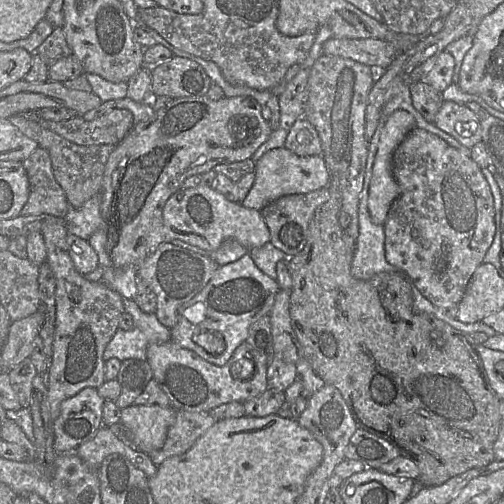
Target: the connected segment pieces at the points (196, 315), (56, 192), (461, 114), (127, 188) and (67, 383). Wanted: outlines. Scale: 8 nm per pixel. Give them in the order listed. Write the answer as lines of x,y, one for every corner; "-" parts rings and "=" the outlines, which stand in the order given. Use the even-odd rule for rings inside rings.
247,253
239,260
219,267
207,285
179,308
177,323
170,329
171,340
213,365
224,366
236,348
246,341
249,327
260,317
269,315
279,290
277,280
261,272
-
212,333
218,333
224,339
226,348
221,355
213,356
193,342
194,335
209,337
=
38,146
22,164
29,181
29,197
20,215
51,215
64,219
70,205
53,175
48,151
=
443,101
434,124
467,148
482,141
482,126
478,116
465,105
=
206,95
172,99
148,120
131,129
110,154
103,175
100,212
106,231
106,251
112,267
137,267
165,242
163,208
183,182
216,166
250,159
270,137
272,129
261,114
259,103
248,96
223,97
217,101
=
44,222
40,232
46,246
46,262
56,280
55,334
47,376
47,400
53,422
59,416
64,400
86,387
98,388
105,382
103,352
125,311
123,298
116,291
102,281
87,280
75,269
68,253
65,224

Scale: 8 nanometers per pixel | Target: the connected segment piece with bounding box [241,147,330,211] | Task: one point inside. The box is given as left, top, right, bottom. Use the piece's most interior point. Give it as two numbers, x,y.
279,172

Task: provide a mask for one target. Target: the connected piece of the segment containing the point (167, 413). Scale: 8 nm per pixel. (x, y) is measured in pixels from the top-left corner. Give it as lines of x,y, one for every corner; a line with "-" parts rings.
132,405
122,409
120,424
130,437
126,443
143,453
161,449
176,411
158,405

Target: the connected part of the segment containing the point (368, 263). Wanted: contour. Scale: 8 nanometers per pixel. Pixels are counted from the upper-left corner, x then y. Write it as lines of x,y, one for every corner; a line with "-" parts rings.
372,172
364,174
363,188
360,193
358,207
359,234
356,240
354,258
363,264
364,275
375,271
396,272
398,269
391,265
385,256
384,225
375,224
368,210
368,194

